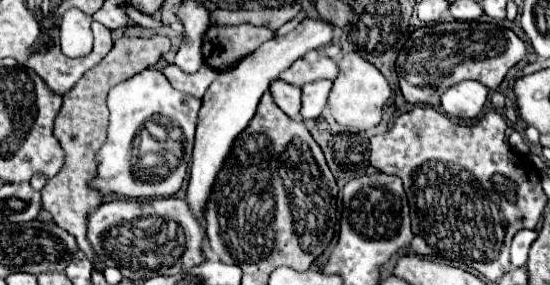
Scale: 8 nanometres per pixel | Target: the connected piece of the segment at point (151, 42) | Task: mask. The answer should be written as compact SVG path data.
M154 35L152 39L136 39L136 37L120 37L112 51L90 71L86 71L80 81L64 95L64 105L60 113L54 119L54 135L60 141L64 149L64 167L48 179L46 187L42 189L42 207L54 217L54 221L72 233L76 241L80 243L80 249L94 261L92 247L86 239L86 219L92 209L96 209L102 201L96 191L90 191L86 181L90 175L94 175L94 155L98 153L98 147L102 147L106 139L106 123L108 123L108 107L106 107L106 95L110 87L138 75L140 71L148 69L150 65L156 65L156 61L162 57L164 51L170 49L170 41L164 35Z

